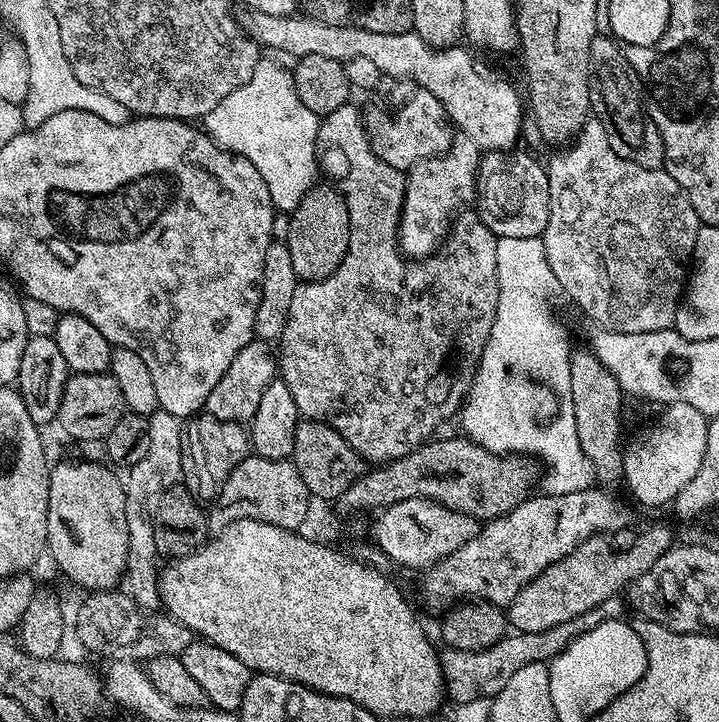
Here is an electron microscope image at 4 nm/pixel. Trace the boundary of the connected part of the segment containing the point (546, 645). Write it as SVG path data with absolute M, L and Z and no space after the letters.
M612 596L606 602L594 606L594 610L586 610L586 614L578 614L578 618L570 618L570 622L562 622L550 630L538 630L537 632L516 632L505 634L496 644L483 648L480 651L464 651L445 647L439 653L440 669L444 674L444 691L447 699L453 705L462 702L474 702L474 698L486 698L491 700L498 695L502 686L522 670L522 666L531 664L543 664L551 662L555 656L562 654L574 638L586 634L586 630L594 630L607 620L619 620L625 615L626 604L620 596Z

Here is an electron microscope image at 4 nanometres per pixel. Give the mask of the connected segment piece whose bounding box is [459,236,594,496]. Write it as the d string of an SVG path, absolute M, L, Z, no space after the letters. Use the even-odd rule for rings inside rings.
M499 238L498 310L490 338L482 350L480 363L470 380L468 401L460 416L459 431L491 452L525 454L537 452L548 469L544 472L543 491L550 496L581 492L593 487L592 467L578 442L578 426L574 426L574 394L570 394L570 362L572 353L568 336L554 313L548 309L548 295L557 287L550 262L546 262L544 241L534 238Z

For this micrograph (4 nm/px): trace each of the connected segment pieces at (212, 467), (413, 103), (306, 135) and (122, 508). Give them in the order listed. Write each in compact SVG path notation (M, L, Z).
M197 414L187 421L184 429L183 487L196 501L211 502L220 493L226 478L230 478L230 470L234 470L234 466L238 466L238 462L242 462L249 454L250 437L244 424Z
M416 90L404 105L393 112L380 106L375 107L363 113L364 128L368 131L368 141L374 154L382 158L382 162L401 170L409 170L419 160L439 156L451 147L454 125L449 120L442 102L438 102L434 94Z
M262 58L255 67L250 82L234 90L233 94L228 94L210 114L203 117L202 124L206 133L217 145L233 155L244 156L254 165L270 191L273 207L277 211L290 214L315 185L316 172L318 176L316 140L320 121L321 119L312 110L302 105L302 100L298 98L296 88L293 86L291 71L278 65L272 58Z
M64 460L61 462L61 464L53 463L51 465L51 472L49 474L49 516L47 517L46 525L46 530L48 531L46 552L48 556L52 555L53 562L56 563L58 567L60 567L60 572L65 576L66 579L73 580L73 582L76 583L78 587L84 588L83 590L87 590L88 592L106 592L115 589L117 585L119 585L116 583L118 583L119 580L121 583L121 581L125 579L126 573L128 571L128 535L126 534L126 494L124 493L124 481L119 475L116 477L111 471L115 472L111 467L109 467L107 463L104 462L101 462L101 464L95 464L95 462L92 460Z

